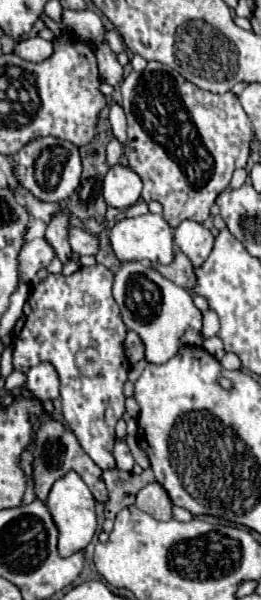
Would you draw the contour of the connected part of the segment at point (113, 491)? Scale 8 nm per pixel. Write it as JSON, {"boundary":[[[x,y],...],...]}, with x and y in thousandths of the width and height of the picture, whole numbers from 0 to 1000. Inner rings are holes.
{"boundary":[[[452,780],[406,783],[391,790],[406,813],[414,813],[414,837],[398,840],[406,847],[406,863],[437,867],[444,857],[521,837],[521,820],[552,813],[559,807],[590,803],[590,790],[575,780],[559,780],[544,790],[506,790],[506,787],[460,787]]]}

